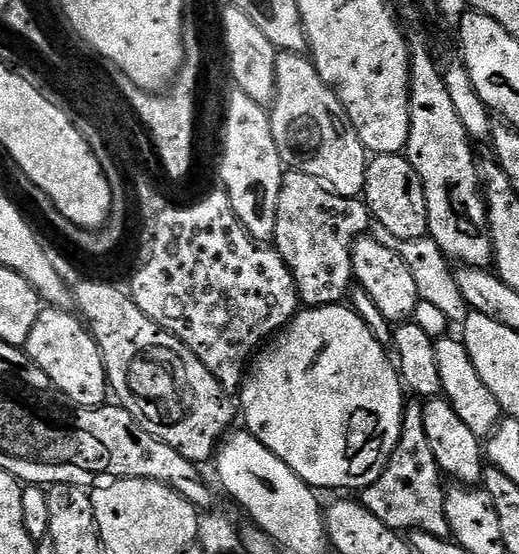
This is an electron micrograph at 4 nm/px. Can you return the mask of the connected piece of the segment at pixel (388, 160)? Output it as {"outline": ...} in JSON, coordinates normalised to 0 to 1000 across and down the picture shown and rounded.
{"outline":[[[736,276],[709,292],[699,361],[711,374],[717,397],[732,412],[753,417],[761,431],[790,435],[827,426],[823,352],[815,330],[800,301],[792,301],[788,285],[773,276]]]}

